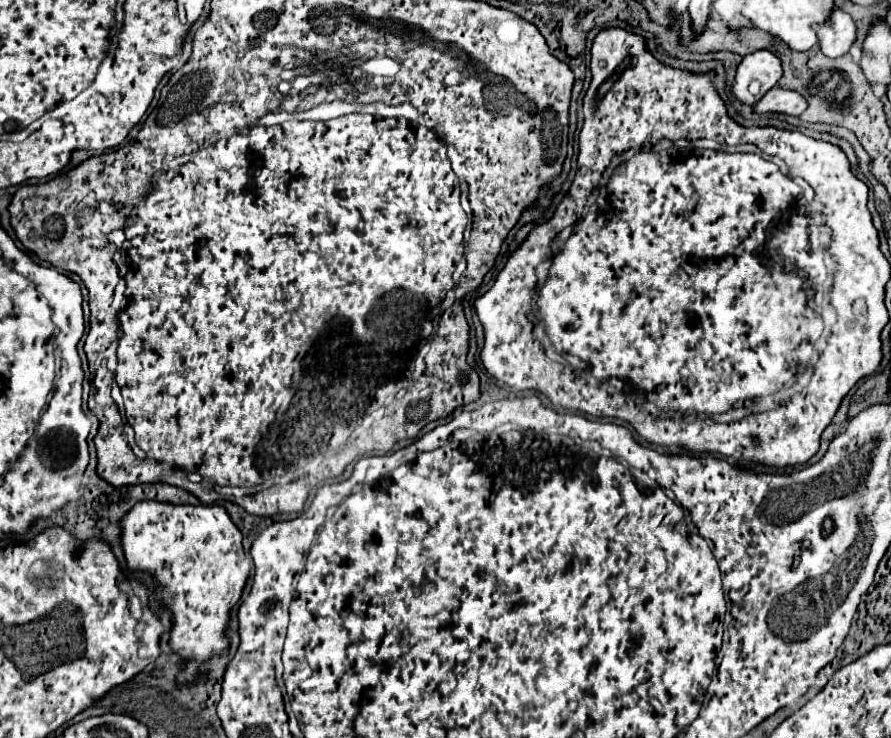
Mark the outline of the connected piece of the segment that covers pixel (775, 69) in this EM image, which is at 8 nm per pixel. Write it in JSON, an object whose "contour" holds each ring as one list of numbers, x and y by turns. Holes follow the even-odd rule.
{"contour":[[769,49,753,51,753,53,745,55,737,67,733,93,739,101,753,105,781,79,781,73,783,73,781,59,773,51,769,51],[751,81,759,83,759,91,755,95,749,91]]}

